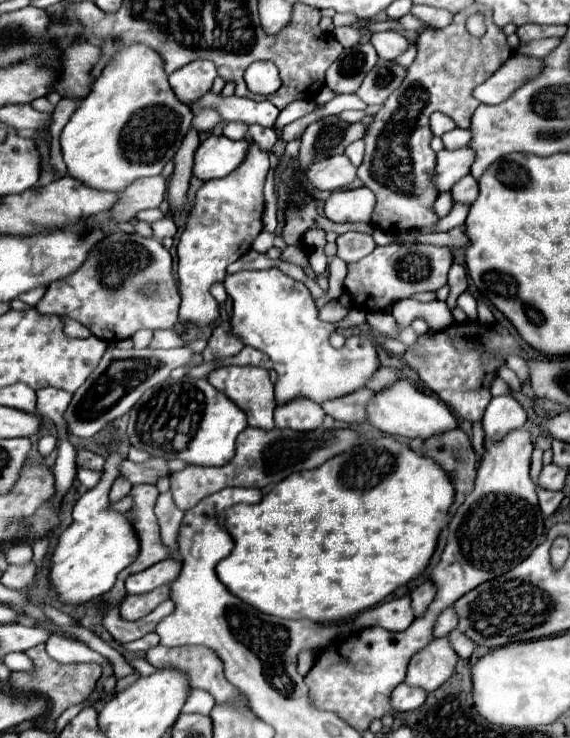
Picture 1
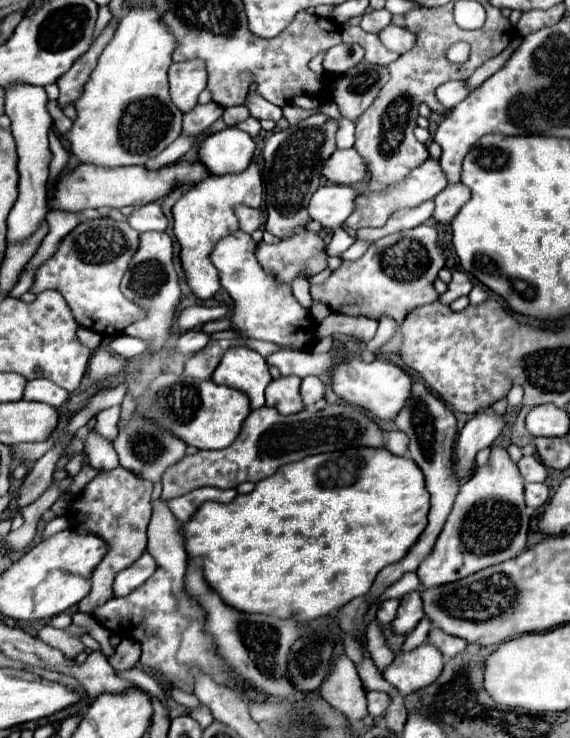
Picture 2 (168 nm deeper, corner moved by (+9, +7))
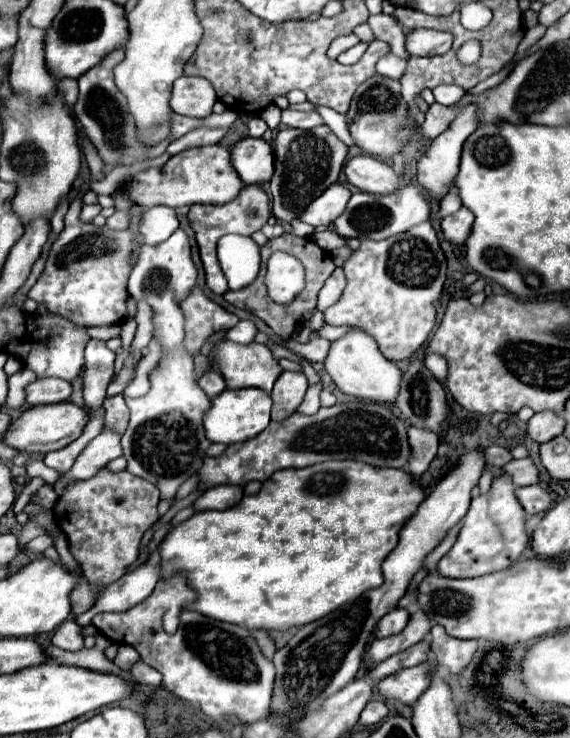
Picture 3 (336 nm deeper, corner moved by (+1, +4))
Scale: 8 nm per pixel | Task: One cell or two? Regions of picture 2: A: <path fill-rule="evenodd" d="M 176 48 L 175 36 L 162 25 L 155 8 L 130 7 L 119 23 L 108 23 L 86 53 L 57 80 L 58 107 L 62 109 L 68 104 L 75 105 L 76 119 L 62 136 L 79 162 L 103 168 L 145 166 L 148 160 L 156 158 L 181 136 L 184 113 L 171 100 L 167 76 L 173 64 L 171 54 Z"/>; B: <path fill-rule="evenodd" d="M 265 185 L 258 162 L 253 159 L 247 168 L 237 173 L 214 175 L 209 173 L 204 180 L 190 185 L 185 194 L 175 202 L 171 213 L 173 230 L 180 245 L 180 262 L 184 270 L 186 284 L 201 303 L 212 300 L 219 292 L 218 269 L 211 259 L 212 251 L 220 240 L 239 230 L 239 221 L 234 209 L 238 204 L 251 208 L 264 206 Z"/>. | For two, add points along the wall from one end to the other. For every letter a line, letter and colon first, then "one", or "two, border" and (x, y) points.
A: two, border (116, 24), (113, 36), (97, 57), (95, 67), (75, 104)
B: one

